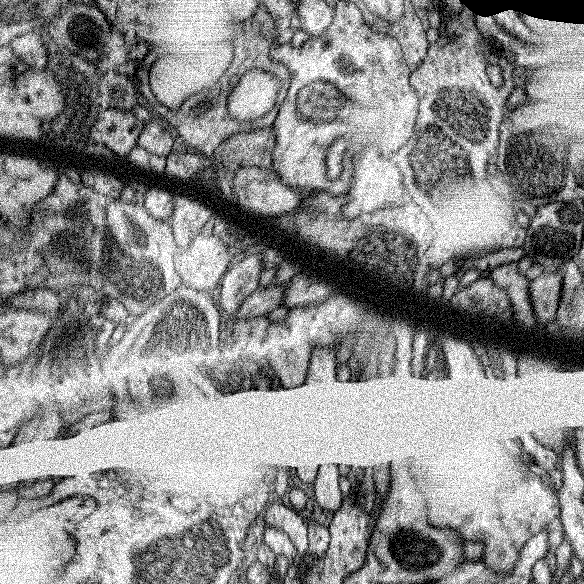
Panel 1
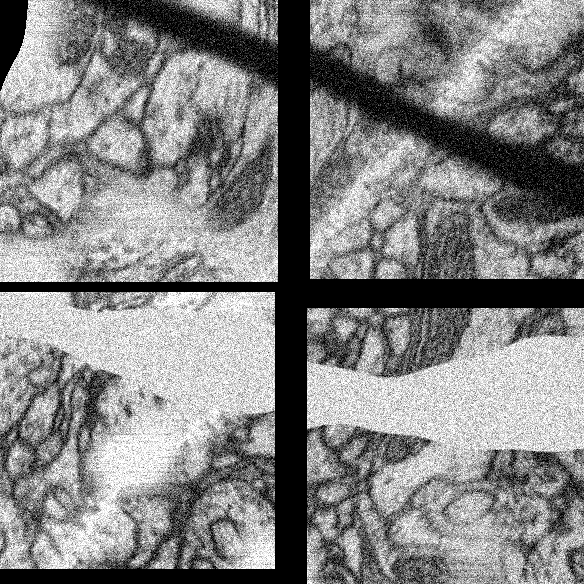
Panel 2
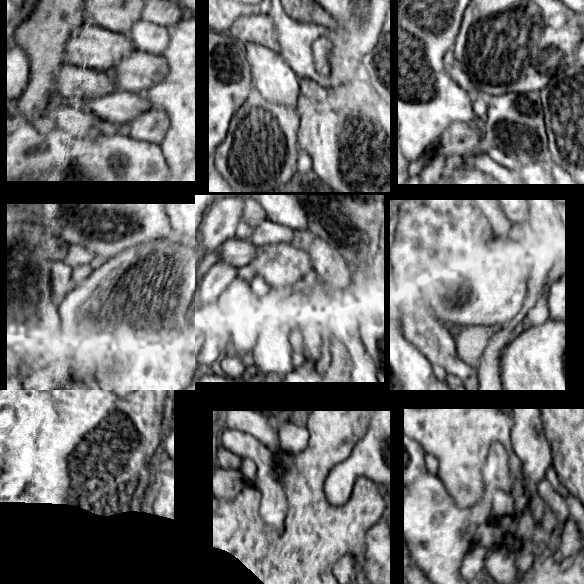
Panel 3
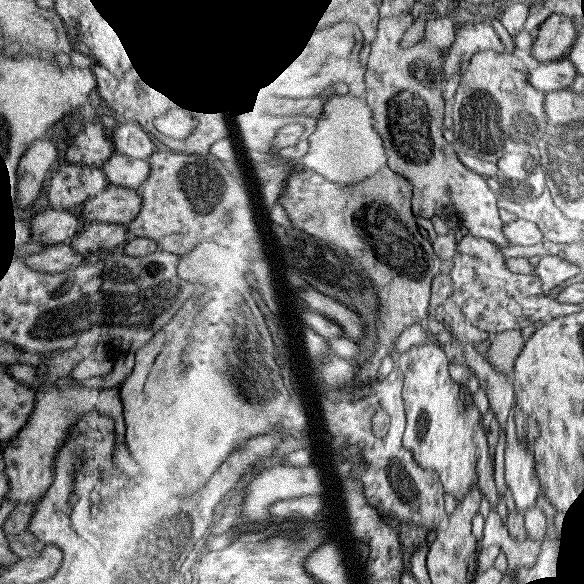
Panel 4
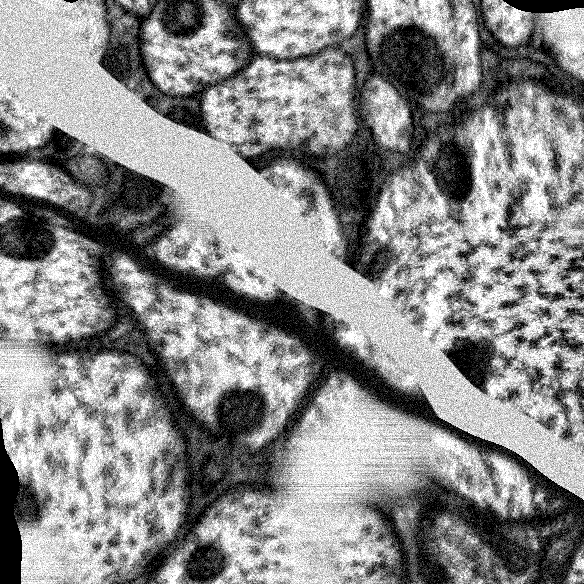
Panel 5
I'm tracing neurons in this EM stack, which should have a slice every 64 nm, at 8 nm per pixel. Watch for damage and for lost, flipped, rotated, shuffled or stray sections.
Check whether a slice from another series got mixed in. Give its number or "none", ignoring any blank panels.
5

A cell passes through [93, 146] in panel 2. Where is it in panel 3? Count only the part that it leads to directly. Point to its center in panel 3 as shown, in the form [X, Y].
[537, 179]

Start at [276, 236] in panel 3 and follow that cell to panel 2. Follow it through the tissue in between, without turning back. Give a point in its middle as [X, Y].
[355, 237]

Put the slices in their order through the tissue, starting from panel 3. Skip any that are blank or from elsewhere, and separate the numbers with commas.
3, 1, 4, 2

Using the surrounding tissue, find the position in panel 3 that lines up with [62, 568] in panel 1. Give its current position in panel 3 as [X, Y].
[4, 477]

